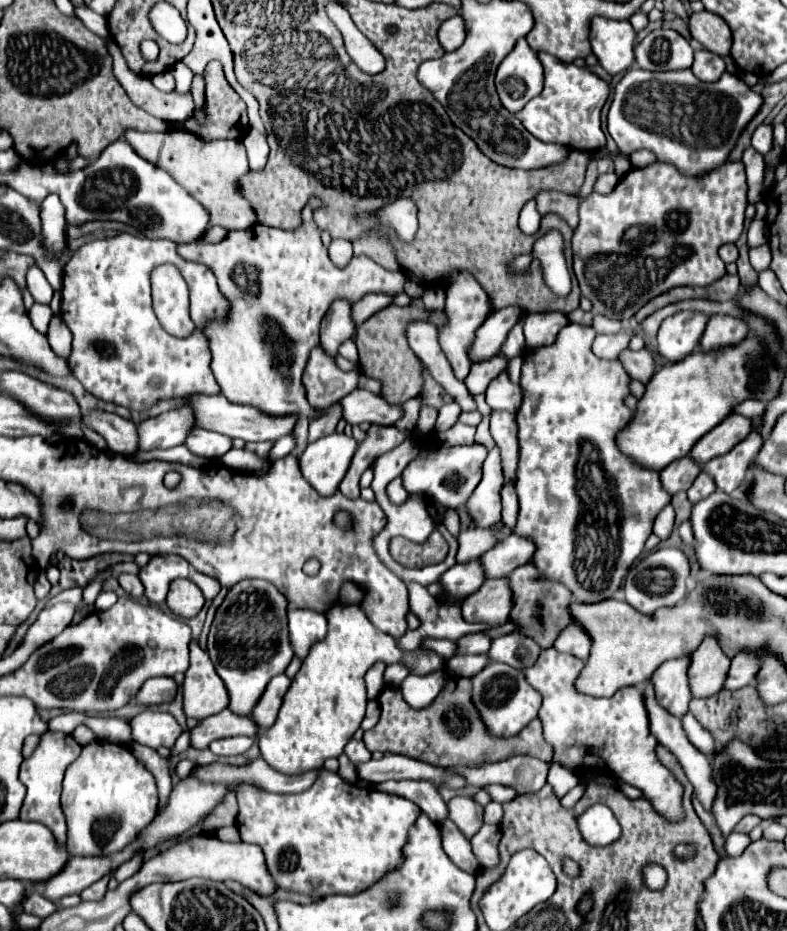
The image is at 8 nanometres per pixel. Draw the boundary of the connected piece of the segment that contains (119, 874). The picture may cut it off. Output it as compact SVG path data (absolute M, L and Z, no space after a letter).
M136 854L132 860L128 860L128 862L124 862L114 874L116 874L116 880L118 882L124 882L126 878L130 878L132 874L136 874L138 870L140 870L140 866L142 866L142 854Z

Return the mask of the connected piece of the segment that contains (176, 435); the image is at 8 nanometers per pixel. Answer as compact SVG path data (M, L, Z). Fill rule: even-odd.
M182 406L170 412L164 412L156 418L148 418L138 426L140 450L172 448L184 444L190 430L194 430L196 418L192 408Z

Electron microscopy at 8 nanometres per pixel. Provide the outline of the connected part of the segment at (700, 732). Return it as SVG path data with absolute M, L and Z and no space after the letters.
M686 712L682 716L682 726L684 726L690 742L698 750L702 750L706 756L712 756L714 754L714 738L712 738L712 734L706 728L702 728L702 724L690 712Z

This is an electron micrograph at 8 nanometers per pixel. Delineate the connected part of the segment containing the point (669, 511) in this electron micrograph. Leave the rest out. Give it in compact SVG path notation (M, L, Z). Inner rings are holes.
M668 504L660 510L660 514L656 516L654 520L654 534L660 538L660 540L666 540L670 538L670 532L672 532L672 526L674 526L674 508Z

